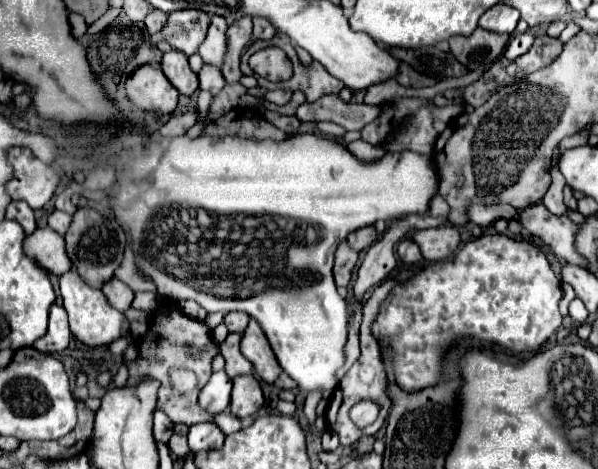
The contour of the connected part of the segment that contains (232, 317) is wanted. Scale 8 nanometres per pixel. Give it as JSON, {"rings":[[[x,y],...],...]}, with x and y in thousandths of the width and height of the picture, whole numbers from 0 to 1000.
{"rings":[[[385,665],[385,670],[378,670],[378,678],[375,678],[375,691],[378,691],[378,699],[385,704],[385,708],[398,708],[398,712],[405,712],[408,704],[411,704],[411,695],[415,695],[415,670],[408,670],[408,665]]]}

